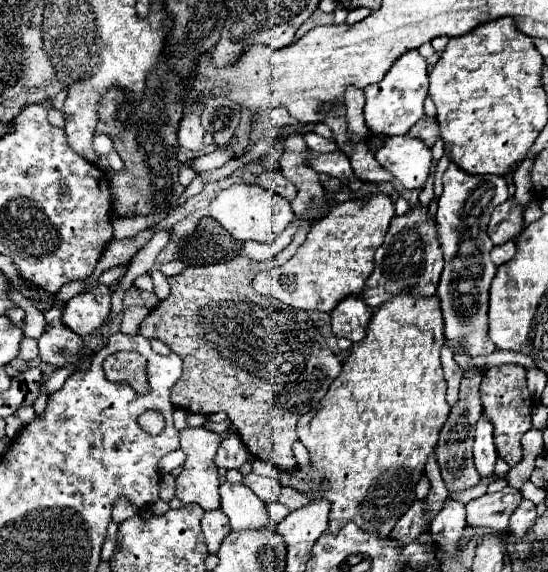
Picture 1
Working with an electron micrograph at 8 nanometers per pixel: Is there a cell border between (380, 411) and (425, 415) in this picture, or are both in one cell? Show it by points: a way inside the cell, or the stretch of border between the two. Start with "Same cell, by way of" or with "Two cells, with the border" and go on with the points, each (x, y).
Same cell, by way of (422, 410)

